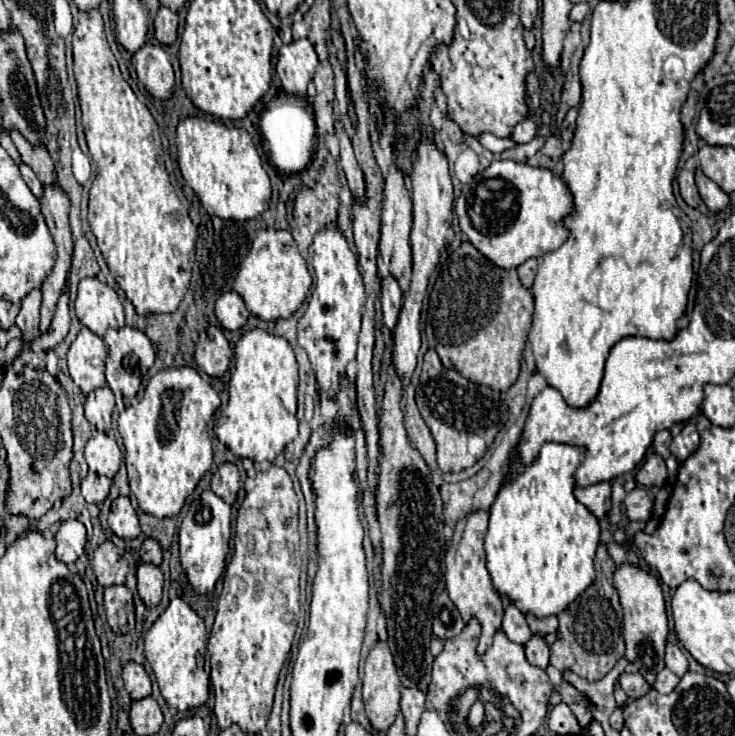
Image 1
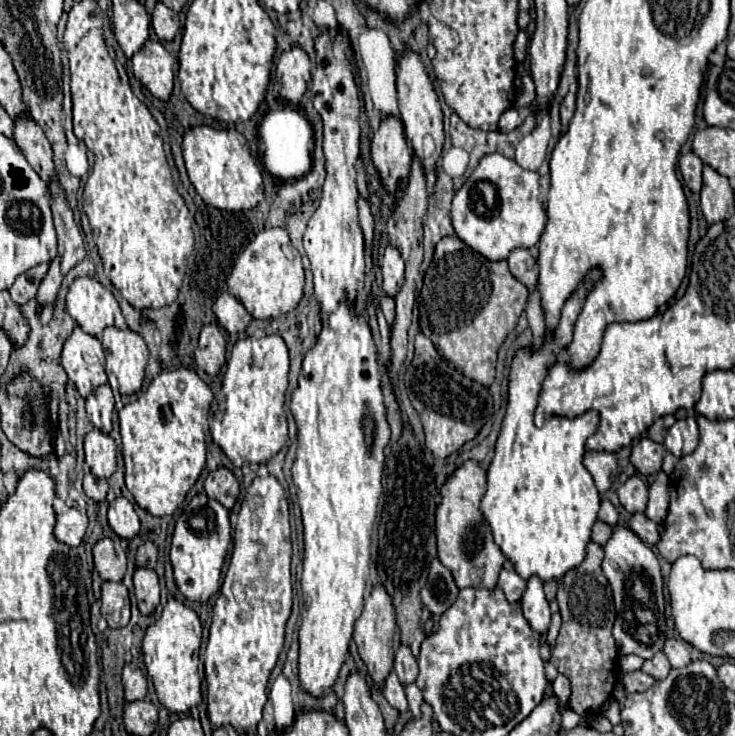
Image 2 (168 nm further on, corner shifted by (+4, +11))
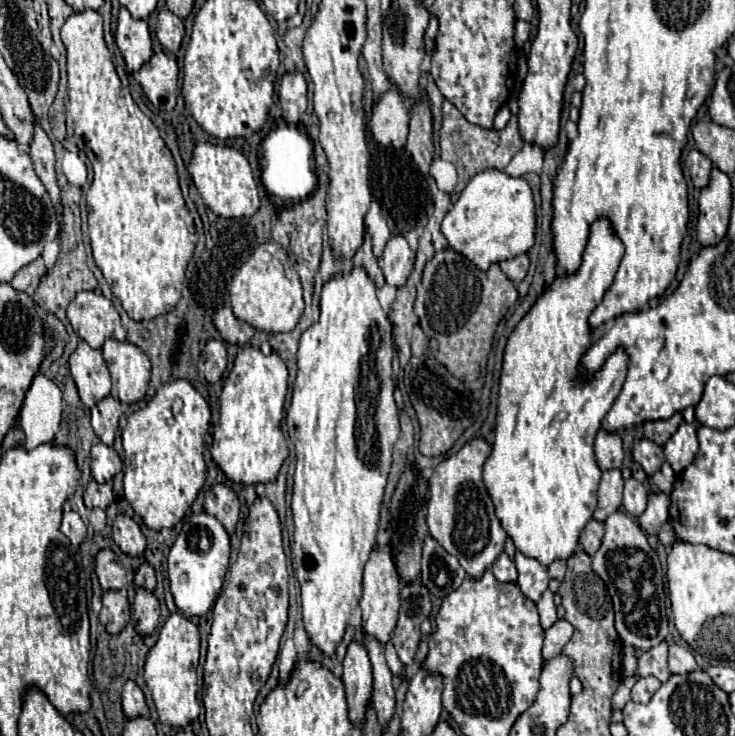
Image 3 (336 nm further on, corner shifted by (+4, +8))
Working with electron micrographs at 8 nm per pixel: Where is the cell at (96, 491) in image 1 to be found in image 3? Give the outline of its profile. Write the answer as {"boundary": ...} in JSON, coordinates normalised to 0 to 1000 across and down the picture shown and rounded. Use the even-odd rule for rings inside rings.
{"boundary":[[[122,654],[117,667],[114,667],[114,686],[120,692],[128,692],[128,689],[136,689],[136,692],[144,692],[150,683],[155,681],[155,670],[152,670],[152,656],[131,656],[131,654]]]}

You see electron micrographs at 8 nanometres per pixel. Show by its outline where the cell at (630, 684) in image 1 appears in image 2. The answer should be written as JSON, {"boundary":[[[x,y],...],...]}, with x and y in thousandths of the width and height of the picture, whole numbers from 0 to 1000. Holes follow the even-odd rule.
{"boundary":[[[865,910],[865,913],[849,913],[844,918],[852,940],[876,940],[879,935],[884,935],[893,924],[882,916],[876,916],[873,910]]]}

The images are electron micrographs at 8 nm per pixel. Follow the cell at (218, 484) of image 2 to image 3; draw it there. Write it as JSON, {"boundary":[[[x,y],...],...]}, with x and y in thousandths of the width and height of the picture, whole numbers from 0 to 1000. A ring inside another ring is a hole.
{"boundary":[[[291,659],[278,678],[278,694],[288,702],[294,702],[310,727],[318,724],[324,702],[327,702],[327,681],[321,670],[310,659]]]}

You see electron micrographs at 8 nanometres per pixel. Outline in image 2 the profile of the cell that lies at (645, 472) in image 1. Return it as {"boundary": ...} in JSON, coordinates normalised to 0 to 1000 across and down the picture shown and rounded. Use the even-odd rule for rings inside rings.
{"boundary":[[[873,595],[863,609],[857,628],[873,647],[890,647],[901,636],[901,622],[903,622],[906,609],[901,603],[887,601],[884,595]]]}

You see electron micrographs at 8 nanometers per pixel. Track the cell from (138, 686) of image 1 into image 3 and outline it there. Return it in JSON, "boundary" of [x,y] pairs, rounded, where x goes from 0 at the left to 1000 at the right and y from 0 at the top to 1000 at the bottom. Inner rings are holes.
{"boundary":[[[174,925],[169,931],[169,939],[166,939],[166,963],[169,963],[171,977],[201,974],[201,958],[196,952],[196,942],[193,942],[193,936],[182,925]]]}

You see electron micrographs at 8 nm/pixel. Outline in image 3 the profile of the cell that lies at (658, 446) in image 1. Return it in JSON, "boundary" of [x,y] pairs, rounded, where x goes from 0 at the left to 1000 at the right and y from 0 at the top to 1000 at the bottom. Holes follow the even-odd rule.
{"boundary":[[[920,564],[920,567],[912,567],[912,569],[895,569],[895,572],[879,572],[873,580],[876,580],[876,591],[895,602],[895,605],[903,605],[914,588],[922,583],[922,577],[928,575],[928,567]]]}

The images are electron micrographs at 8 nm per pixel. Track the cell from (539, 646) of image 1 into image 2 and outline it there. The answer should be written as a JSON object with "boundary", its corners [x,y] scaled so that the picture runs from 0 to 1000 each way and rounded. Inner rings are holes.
{"boundary":[[[729,783],[718,788],[718,799],[707,815],[707,823],[721,853],[727,853],[735,861],[743,861],[748,851],[748,826],[737,804],[737,791]]]}

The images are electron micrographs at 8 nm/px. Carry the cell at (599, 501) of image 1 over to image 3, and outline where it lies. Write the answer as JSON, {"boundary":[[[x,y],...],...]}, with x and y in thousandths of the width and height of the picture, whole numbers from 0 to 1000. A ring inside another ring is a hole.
{"boundary":[[[816,583],[811,591],[808,613],[811,613],[811,624],[814,624],[814,632],[819,640],[846,632],[849,613],[846,613],[846,596],[841,588],[830,588],[824,583]]]}

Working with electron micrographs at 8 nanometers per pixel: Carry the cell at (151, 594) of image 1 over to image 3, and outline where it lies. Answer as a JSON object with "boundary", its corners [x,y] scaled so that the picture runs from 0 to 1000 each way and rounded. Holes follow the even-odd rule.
{"boundary":[[[185,803],[182,814],[182,844],[185,844],[185,860],[188,863],[207,863],[212,857],[215,841],[218,841],[218,822],[210,806]]]}

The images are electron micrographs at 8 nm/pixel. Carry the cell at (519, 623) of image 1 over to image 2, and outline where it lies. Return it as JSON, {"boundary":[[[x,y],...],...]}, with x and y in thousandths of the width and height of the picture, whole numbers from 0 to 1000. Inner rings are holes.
{"boundary":[[[683,774],[678,796],[686,802],[686,810],[694,821],[705,818],[716,802],[716,788],[710,788],[699,774]]]}

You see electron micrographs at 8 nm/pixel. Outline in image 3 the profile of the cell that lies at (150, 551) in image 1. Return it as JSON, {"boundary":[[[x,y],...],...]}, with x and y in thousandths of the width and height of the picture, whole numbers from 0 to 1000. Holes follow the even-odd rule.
{"boundary":[[[193,765],[190,773],[185,776],[185,784],[182,784],[182,792],[185,798],[193,798],[199,803],[210,803],[212,798],[212,781],[210,781],[210,773],[201,768],[201,765]]]}

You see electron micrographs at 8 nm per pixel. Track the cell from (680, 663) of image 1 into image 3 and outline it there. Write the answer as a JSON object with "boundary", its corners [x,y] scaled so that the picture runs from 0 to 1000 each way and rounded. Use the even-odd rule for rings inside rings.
{"boundary":[[[914,874],[912,876],[912,890],[909,890],[909,909],[914,914],[925,914],[925,917],[933,917],[933,914],[941,914],[950,909],[947,898],[944,898],[944,890],[941,885]]]}

